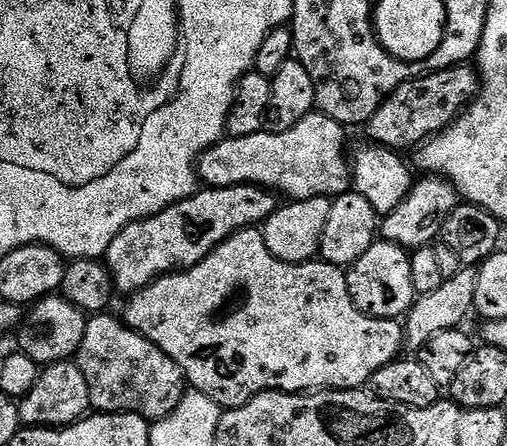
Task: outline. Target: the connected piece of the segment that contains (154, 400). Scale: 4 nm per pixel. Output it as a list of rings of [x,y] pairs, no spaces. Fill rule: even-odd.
[[[113,313],[88,316],[75,362],[87,381],[90,408],[97,413],[142,415],[156,421],[170,415],[187,390],[185,374],[177,362]]]

